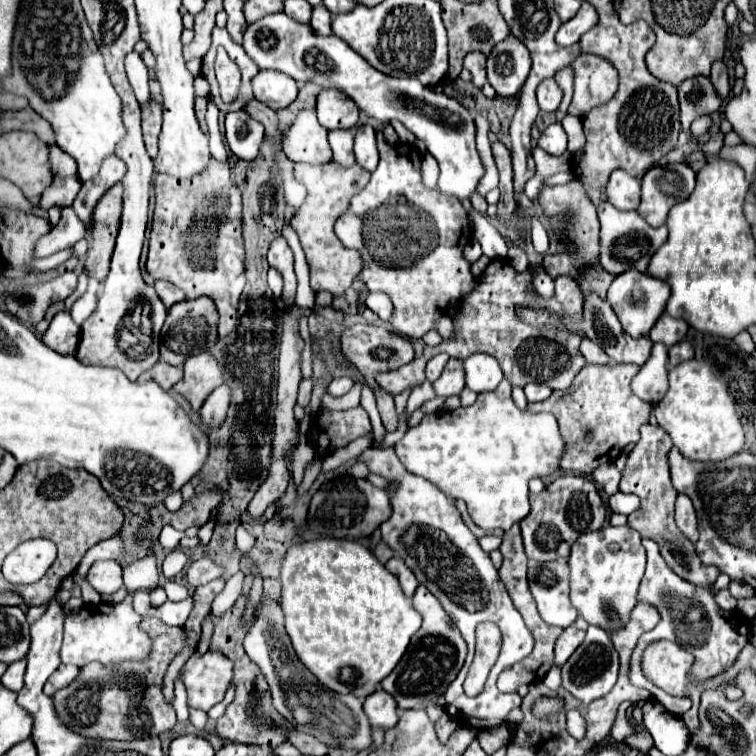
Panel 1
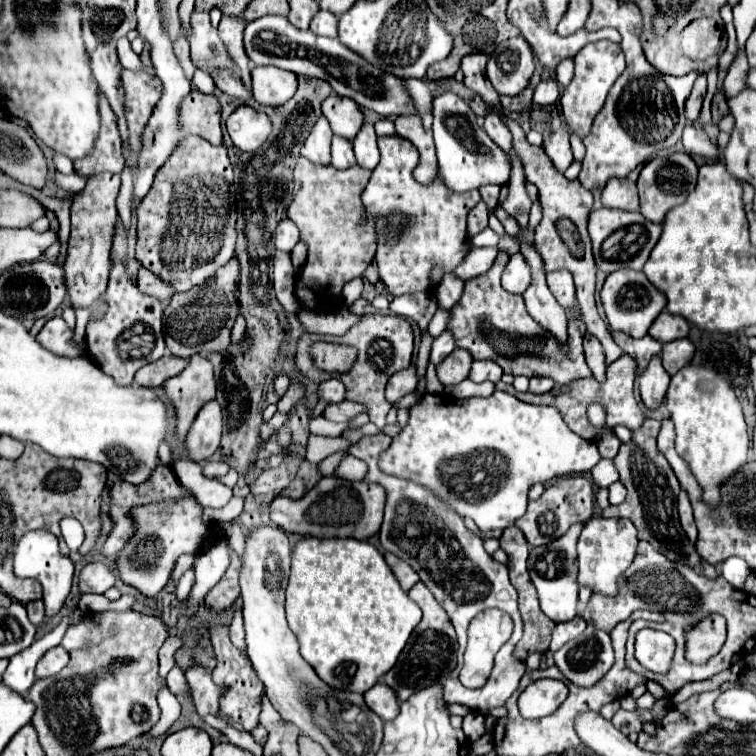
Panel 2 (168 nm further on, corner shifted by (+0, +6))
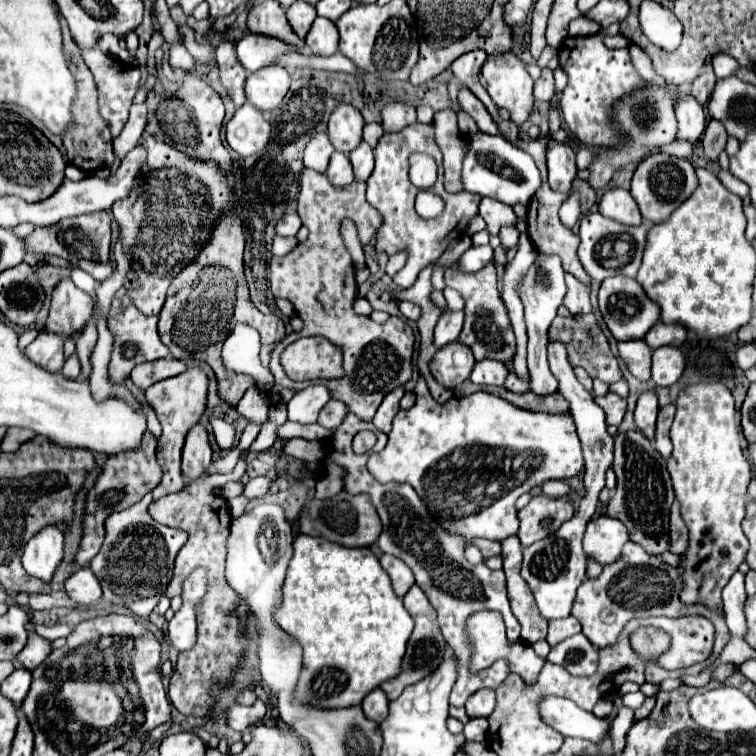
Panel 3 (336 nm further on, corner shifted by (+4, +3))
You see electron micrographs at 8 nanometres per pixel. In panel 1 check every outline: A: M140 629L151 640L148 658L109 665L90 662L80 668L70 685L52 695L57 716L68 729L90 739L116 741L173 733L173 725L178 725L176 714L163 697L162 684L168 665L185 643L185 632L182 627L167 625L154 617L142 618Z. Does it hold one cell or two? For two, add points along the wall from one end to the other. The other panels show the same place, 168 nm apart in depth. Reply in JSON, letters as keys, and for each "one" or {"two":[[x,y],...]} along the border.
{"A":"one"}

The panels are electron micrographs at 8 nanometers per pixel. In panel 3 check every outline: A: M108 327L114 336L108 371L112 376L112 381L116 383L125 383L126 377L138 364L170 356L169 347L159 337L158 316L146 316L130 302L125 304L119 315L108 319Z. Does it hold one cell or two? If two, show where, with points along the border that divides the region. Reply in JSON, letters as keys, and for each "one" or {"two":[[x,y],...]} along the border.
{"A":"one"}

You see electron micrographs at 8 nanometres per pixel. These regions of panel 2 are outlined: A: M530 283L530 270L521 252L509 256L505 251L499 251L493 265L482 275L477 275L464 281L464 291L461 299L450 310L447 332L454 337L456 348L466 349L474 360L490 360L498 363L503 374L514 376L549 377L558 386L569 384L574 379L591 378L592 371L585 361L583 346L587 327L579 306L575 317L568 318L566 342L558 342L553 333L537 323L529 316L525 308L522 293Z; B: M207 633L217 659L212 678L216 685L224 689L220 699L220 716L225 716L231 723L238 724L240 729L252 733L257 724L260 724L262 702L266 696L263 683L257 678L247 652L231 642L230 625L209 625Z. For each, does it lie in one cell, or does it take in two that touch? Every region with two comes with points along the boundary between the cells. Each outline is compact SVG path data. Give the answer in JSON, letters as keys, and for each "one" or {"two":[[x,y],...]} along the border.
{"A":{"two":[[510,256],[501,274],[501,285],[506,290],[521,296]]},"B":"one"}

